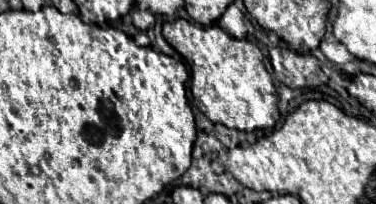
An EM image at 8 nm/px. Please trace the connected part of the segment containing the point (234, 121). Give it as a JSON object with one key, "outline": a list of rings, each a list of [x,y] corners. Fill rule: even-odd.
{"outline":[[[187,19],[165,23],[163,37],[189,63],[191,93],[207,119],[245,133],[255,129],[273,129],[279,119],[279,95],[263,65],[263,53],[255,43],[247,39],[239,41],[219,27],[193,25]]]}

